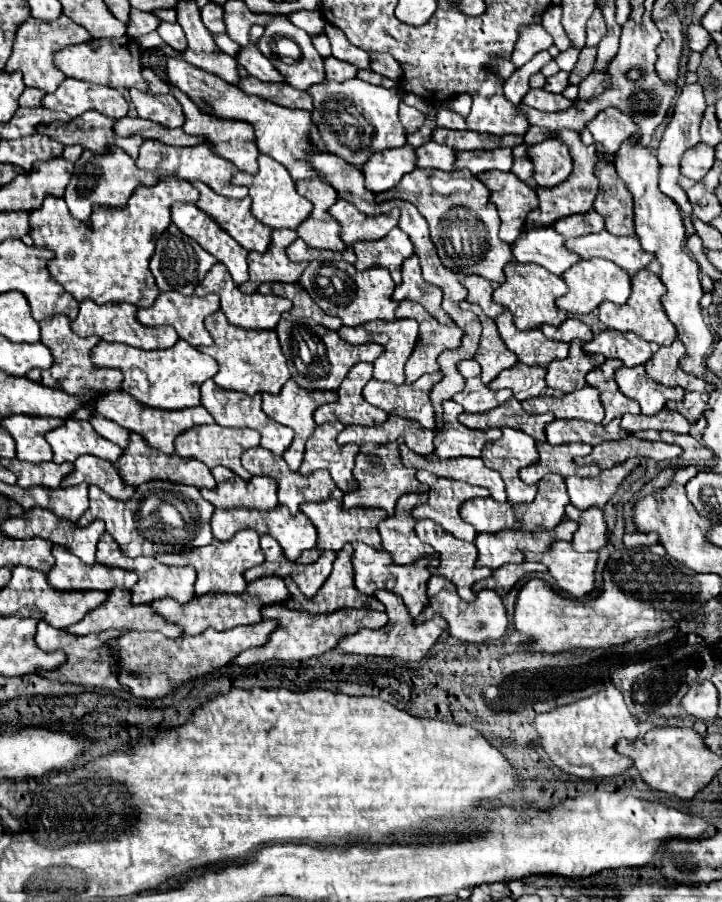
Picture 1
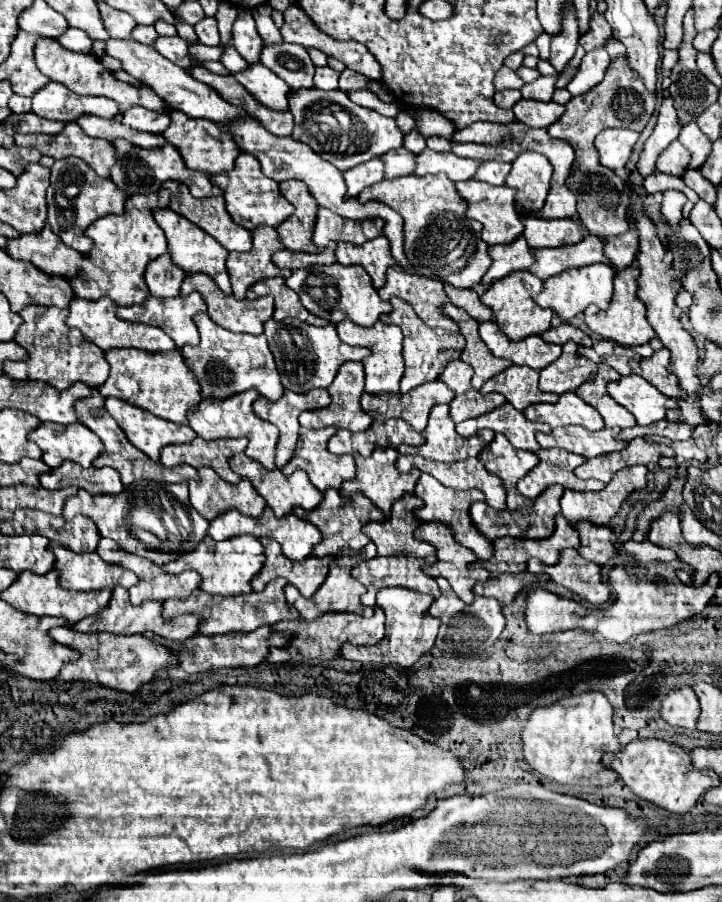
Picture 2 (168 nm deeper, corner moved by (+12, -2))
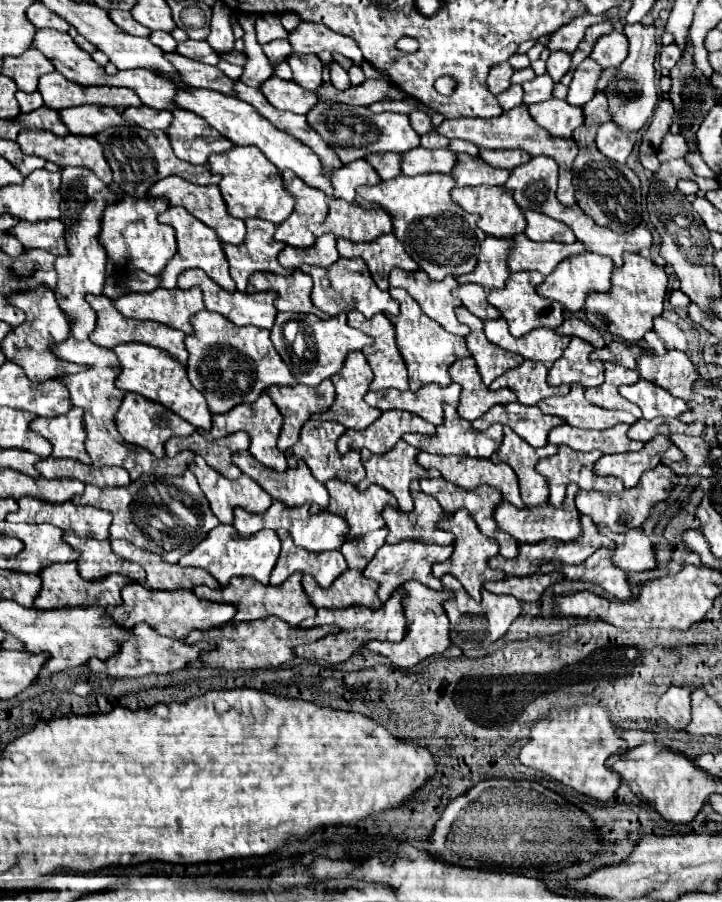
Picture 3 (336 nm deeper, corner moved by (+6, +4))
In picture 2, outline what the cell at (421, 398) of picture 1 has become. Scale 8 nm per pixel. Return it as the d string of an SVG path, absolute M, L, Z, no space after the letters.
M432 380L424 382L410 392L402 394L362 394L362 410L372 416L374 420L388 420L388 418L402 418L406 420L416 432L424 432L430 410L434 404L440 402L450 402L454 398L454 392L442 382L442 380Z

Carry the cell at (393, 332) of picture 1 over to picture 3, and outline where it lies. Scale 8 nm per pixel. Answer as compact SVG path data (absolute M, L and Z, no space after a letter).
M352 310L348 312L348 324L374 338L374 344L362 350L374 372L370 390L408 390L406 364L396 348L392 322L384 314L374 314L372 318L366 318L364 314Z

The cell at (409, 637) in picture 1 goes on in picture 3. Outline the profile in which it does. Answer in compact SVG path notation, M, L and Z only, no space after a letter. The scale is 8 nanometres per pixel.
M414 580L408 582L408 584L402 584L402 588L406 590L404 604L406 604L406 616L408 616L408 622L410 622L408 636L402 642L398 642L398 644L372 640L372 642L366 642L366 648L372 650L372 652L376 652L376 654L386 656L392 664L396 664L400 668L412 668L418 662L422 662L424 658L434 656L434 654L442 654L442 652L446 652L452 646L452 640L450 640L450 622L448 622L448 616L446 616L446 612L442 608L444 598L448 600L452 596L452 590L444 588L444 590L436 592L436 590L430 590L424 584L414 582Z

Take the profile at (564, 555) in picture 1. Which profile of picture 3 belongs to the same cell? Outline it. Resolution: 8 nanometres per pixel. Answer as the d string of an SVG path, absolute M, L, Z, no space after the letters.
M600 550L594 556L590 556L584 564L580 566L568 566L562 568L562 572L572 572L570 576L578 576L578 580L584 582L592 582L600 588L604 588L610 596L618 598L618 600L630 600L632 598L632 590L630 590L630 578L624 570L620 570L614 562L612 562L612 552L608 550Z

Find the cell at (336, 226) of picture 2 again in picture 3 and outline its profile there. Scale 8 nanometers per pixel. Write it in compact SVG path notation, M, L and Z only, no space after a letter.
M328 200L328 218L312 226L314 236L332 232L336 238L346 238L350 242L372 242L382 234L392 232L392 222L388 212L382 208L362 208L346 200Z

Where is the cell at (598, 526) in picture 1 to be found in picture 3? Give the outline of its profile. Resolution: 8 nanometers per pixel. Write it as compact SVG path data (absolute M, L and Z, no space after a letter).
M640 530L624 532L622 534L622 544L612 550L616 564L624 572L646 572L646 570L656 570L658 560L656 560L656 548L648 536L644 536Z

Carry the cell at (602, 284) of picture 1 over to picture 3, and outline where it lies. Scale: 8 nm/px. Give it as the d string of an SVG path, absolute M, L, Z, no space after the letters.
M582 252L582 254L576 254L576 256L570 256L570 258L562 260L556 266L556 270L552 274L548 274L548 278L544 278L544 282L536 290L544 298L560 302L566 310L578 312L578 310L582 310L584 300L590 292L608 292L612 268L614 268L612 258L594 254L594 252Z

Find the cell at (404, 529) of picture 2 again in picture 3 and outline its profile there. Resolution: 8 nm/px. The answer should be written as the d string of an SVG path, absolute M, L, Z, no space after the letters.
M414 480L410 484L410 492L412 492L412 498L414 498L414 510L412 512L406 514L406 512L396 510L396 508L390 508L390 506L384 508L386 528L390 530L386 542L388 544L398 544L402 540L420 540L420 542L428 542L428 544L454 544L454 534L438 528L438 522L446 516L444 510L440 508L440 504L436 504L436 500L432 500L432 496L428 496L428 494L424 494L420 490L418 480Z

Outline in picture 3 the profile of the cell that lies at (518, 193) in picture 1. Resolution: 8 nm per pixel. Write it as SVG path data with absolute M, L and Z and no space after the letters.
M454 188L452 200L466 212L478 214L478 228L494 238L512 238L522 234L526 218L520 206L514 202L512 192L504 188Z

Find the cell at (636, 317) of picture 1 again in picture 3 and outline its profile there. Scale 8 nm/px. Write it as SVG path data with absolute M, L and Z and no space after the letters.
M624 254L624 266L614 268L612 288L604 294L588 294L584 312L588 322L602 330L608 330L614 336L624 338L626 342L642 340L648 330L652 330L652 320L662 314L662 304L666 298L668 276L664 268L656 266L652 260L642 258L640 254Z

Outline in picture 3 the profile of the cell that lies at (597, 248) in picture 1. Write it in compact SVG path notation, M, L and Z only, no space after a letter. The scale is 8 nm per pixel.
M518 234L512 240L514 240L514 246L508 254L510 274L522 272L522 270L526 270L526 272L536 270L536 272L548 276L558 266L558 262L562 262L564 258L586 252L580 242L574 242L574 244L556 244L556 242L538 244L538 242L528 240L524 234Z

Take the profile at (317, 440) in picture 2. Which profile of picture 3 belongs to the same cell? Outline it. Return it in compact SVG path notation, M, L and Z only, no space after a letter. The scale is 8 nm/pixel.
M308 420L302 426L300 432L300 440L296 446L286 450L286 460L288 460L288 468L296 468L298 460L304 460L308 464L308 468L312 470L314 478L320 480L322 484L326 480L342 480L342 482L350 482L350 484L358 484L360 480L364 480L364 466L360 462L360 452L352 450L348 454L340 454L336 450L336 440L346 432L346 428L342 424L336 422L316 422L316 420Z

